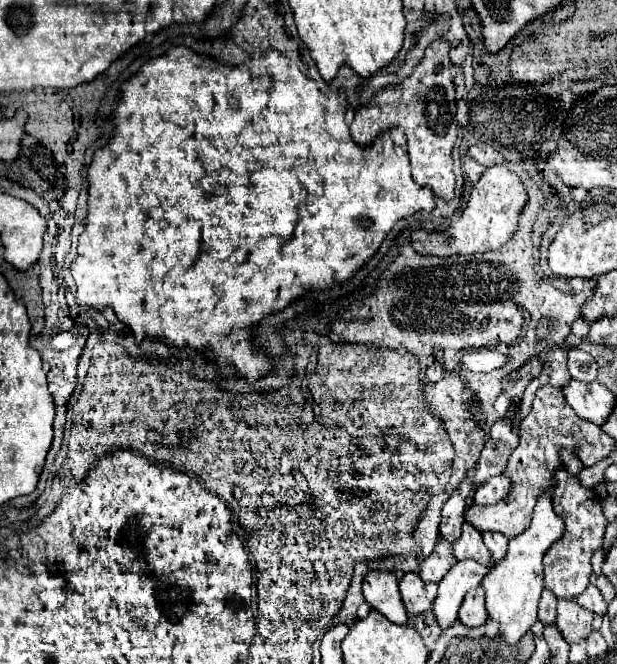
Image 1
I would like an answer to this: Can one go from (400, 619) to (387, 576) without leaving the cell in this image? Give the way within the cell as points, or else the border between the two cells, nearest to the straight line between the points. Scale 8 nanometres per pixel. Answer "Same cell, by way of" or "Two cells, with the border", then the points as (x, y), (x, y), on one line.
Same cell, by way of (395, 598)

